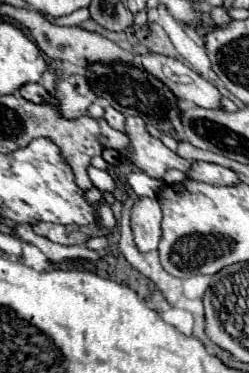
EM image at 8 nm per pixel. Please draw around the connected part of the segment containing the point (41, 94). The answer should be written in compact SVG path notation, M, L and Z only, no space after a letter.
M26 83L24 87L20 87L20 91L18 91L24 99L28 99L28 101L32 101L32 103L42 103L42 101L46 101L50 95L48 95L48 91L42 87L42 85L38 85L38 83Z

